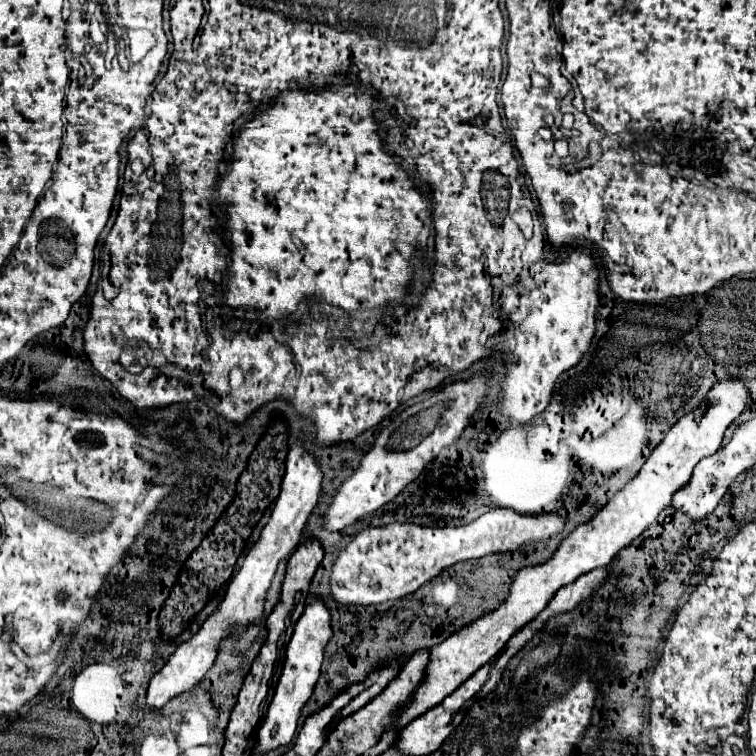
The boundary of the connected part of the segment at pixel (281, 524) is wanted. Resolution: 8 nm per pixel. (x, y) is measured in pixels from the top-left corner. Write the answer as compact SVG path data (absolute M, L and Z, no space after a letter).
M294 443L288 457L286 457L286 473L284 473L284 479L282 479L282 485L280 485L280 495L278 495L276 503L272 505L270 519L268 519L266 527L262 529L258 541L246 553L242 569L230 579L226 595L224 595L222 603L218 605L216 613L212 613L204 621L200 631L190 641L178 645L178 649L170 655L166 665L152 677L150 687L148 687L148 697L146 697L150 707L160 709L172 697L192 689L208 673L208 669L212 667L220 641L228 633L232 633L234 629L240 631L252 619L262 615L264 595L266 595L266 591L270 587L270 581L276 573L276 565L282 557L290 555L294 551L294 547L298 545L302 527L304 527L306 519L310 517L316 501L318 501L320 483L322 483L322 471L320 471L316 459L312 455L308 455L300 443Z

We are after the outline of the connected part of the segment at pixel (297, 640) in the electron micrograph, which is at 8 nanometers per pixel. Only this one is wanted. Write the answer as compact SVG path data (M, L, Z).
M312 597L310 603L306 605L302 617L298 619L298 623L294 627L294 635L288 643L286 661L284 661L284 669L282 669L282 675L280 675L274 699L268 707L266 719L262 721L262 725L258 727L258 733L256 733L258 739L256 739L254 753L264 755L264 753L270 753L270 751L274 751L282 745L288 745L292 741L292 737L296 733L296 727L298 727L298 717L302 713L302 707L310 699L312 689L314 689L314 685L320 677L324 647L326 647L330 635L332 635L330 611L324 607L324 603L318 597Z

